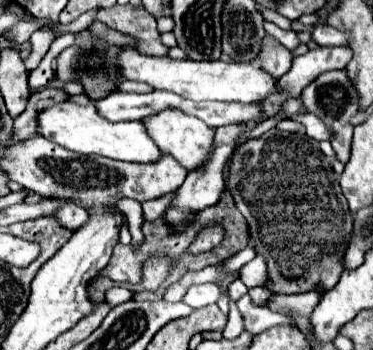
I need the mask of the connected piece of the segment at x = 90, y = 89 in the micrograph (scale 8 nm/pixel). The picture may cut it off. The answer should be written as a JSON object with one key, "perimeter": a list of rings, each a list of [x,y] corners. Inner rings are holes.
{"perimeter":[[[81,31],[75,39],[75,45],[73,47],[67,47],[63,53],[59,53],[57,57],[57,77],[63,79],[63,81],[73,81],[73,79],[79,79],[83,85],[85,85],[85,93],[93,99],[101,99],[105,97],[107,93],[111,93],[115,89],[115,83],[117,83],[117,77],[115,77],[115,63],[113,63],[113,57],[117,55],[119,47],[115,45],[109,45],[101,39],[95,39],[89,35],[89,31]]]}

